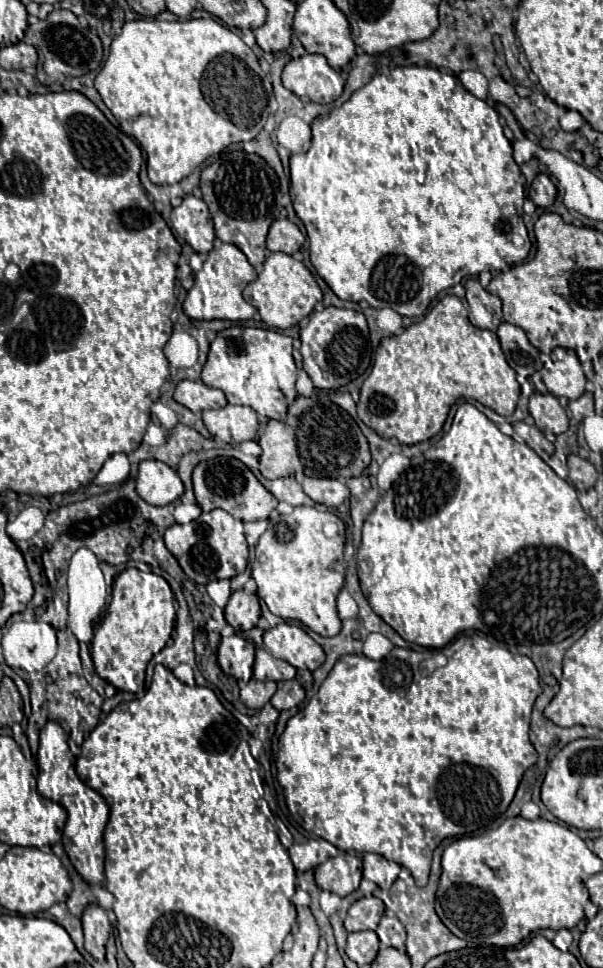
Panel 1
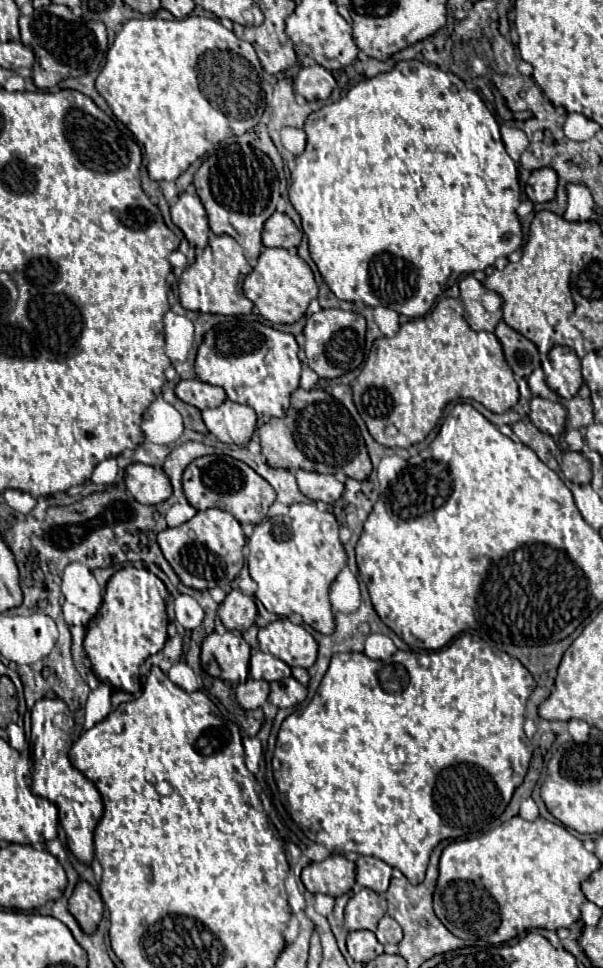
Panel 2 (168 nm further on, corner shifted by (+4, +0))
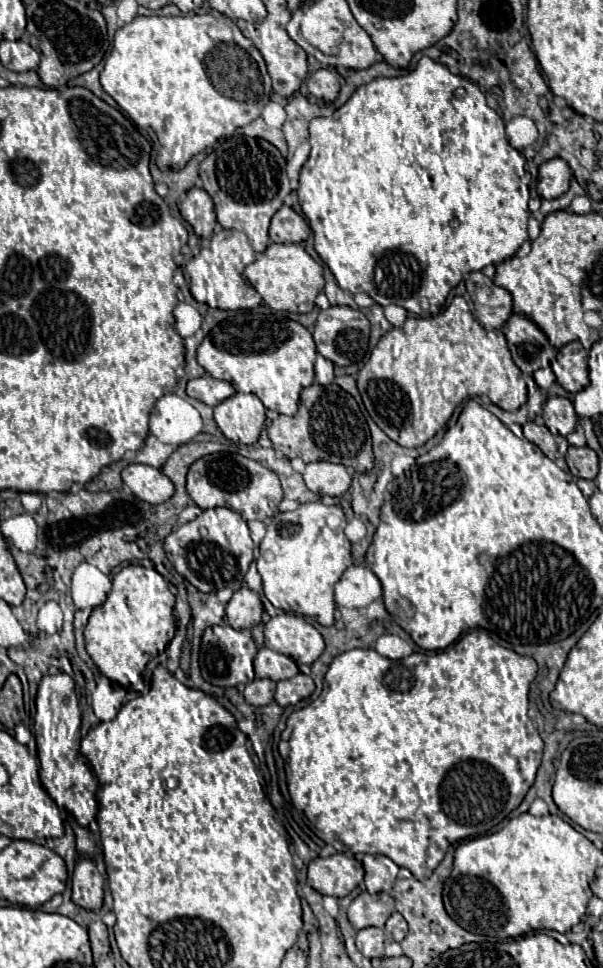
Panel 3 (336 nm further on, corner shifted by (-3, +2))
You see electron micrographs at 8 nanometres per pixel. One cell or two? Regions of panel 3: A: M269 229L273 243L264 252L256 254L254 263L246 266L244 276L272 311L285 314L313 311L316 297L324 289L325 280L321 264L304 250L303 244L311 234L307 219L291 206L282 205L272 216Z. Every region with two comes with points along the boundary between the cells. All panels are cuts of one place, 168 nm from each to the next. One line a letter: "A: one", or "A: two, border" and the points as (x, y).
A: two, border (273, 243), (290, 242), (302, 244)

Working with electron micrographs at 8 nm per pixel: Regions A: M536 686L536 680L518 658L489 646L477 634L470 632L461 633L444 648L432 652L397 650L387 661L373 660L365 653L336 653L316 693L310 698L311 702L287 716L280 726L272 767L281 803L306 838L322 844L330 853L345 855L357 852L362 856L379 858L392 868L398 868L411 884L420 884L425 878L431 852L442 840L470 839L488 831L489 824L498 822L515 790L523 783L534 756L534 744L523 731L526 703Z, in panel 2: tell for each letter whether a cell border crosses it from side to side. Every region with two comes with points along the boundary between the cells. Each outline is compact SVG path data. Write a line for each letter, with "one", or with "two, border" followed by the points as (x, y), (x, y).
A: one

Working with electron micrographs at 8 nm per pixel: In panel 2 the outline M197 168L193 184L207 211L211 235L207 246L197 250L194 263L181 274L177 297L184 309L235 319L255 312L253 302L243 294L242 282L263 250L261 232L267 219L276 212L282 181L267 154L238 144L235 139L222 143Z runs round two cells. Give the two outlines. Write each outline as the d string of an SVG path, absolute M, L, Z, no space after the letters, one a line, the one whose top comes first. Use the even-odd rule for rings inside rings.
M224 142L198 164L193 184L208 216L211 234L229 235L242 246L247 261L255 263L263 250L262 234L267 219L276 212L282 192L273 161L249 145Z
M211 234L205 248L197 250L193 264L181 274L176 286L178 300L184 309L208 314L222 314L234 319L255 312L251 300L243 294L242 282L251 272L252 262L245 258L244 250L229 235Z

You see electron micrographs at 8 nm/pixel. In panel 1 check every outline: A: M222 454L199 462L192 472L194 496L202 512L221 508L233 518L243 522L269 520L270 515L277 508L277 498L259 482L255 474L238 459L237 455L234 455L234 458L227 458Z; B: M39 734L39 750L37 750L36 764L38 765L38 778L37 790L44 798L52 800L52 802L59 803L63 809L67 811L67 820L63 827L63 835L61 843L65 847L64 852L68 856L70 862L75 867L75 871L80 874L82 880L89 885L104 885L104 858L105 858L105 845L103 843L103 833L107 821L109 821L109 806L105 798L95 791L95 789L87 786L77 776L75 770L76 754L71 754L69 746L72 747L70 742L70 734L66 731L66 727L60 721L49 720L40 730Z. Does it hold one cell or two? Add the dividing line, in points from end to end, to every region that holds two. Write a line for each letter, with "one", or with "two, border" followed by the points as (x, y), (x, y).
A: one
B: one

